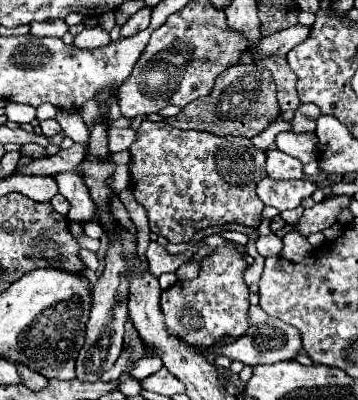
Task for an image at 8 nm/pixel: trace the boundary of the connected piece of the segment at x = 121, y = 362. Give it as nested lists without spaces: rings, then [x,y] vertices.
[[[127,348],[127,350],[121,350],[121,358],[113,364],[111,370],[107,370],[107,372],[101,376],[101,380],[105,380],[105,382],[117,380],[123,372],[129,372],[129,370],[131,370],[131,360],[129,360],[129,356],[131,356],[131,350],[129,350],[129,348]]]

